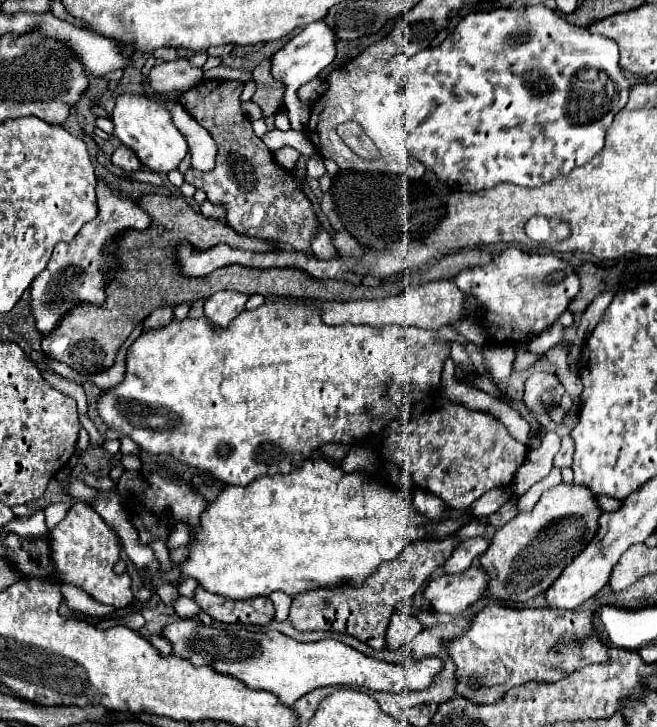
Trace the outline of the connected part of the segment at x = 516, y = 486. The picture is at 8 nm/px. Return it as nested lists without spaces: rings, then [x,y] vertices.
[[[549,431],[545,433],[541,445],[533,451],[529,451],[525,465],[515,475],[515,481],[511,483],[511,489],[515,495],[523,495],[531,485],[541,481],[553,467],[553,457],[557,455],[561,445],[561,439],[557,433]]]

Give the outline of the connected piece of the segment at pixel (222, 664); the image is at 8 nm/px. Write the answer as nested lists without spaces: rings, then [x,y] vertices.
[[[177,619],[163,627],[161,635],[171,643],[171,655],[183,657],[193,665],[209,665],[217,673],[231,675],[251,689],[267,689],[279,695],[285,705],[293,705],[305,693],[325,685],[365,687],[371,691],[401,693],[407,689],[427,689],[441,671],[437,657],[409,665],[377,661],[361,651],[337,641],[321,639],[303,643],[279,631],[249,631],[245,625],[203,625],[197,619]]]

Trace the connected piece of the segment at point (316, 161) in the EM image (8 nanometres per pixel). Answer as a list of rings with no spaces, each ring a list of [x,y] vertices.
[[[315,153],[309,161],[307,161],[307,177],[311,179],[311,177],[315,177],[315,179],[319,179],[319,177],[323,177],[325,175],[325,165],[323,165],[323,157],[319,157],[319,153]]]

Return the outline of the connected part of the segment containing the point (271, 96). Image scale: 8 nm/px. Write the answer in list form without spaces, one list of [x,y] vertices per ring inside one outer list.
[[[269,57],[263,59],[253,69],[253,81],[255,81],[257,89],[255,89],[255,95],[251,101],[261,107],[263,117],[273,115],[283,105],[283,83],[275,81],[275,77],[271,77]]]

